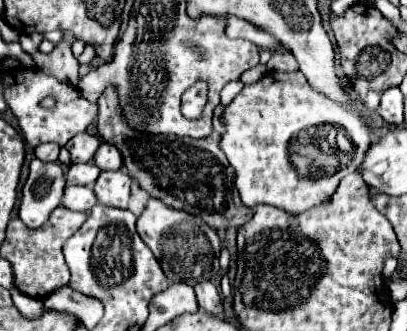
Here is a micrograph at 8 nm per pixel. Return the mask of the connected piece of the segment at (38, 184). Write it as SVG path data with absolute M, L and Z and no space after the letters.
M37 158L31 160L29 176L23 186L23 198L19 204L19 218L29 228L43 226L57 204L61 204L63 188L65 176L61 166L55 162L47 164Z

